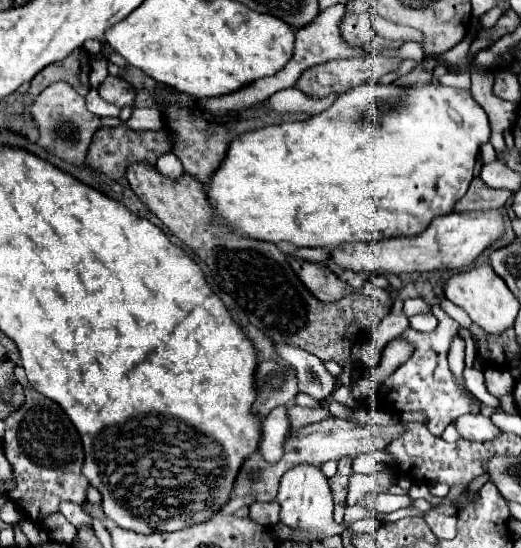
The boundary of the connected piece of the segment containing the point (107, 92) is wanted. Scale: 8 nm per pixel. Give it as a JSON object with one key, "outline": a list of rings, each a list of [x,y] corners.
{"outline":[[[108,76],[104,80],[104,84],[98,88],[98,92],[102,94],[102,98],[118,108],[124,108],[124,106],[134,106],[134,96],[136,96],[136,90],[132,84],[128,84],[126,80],[122,78],[114,78],[114,76]]]}

